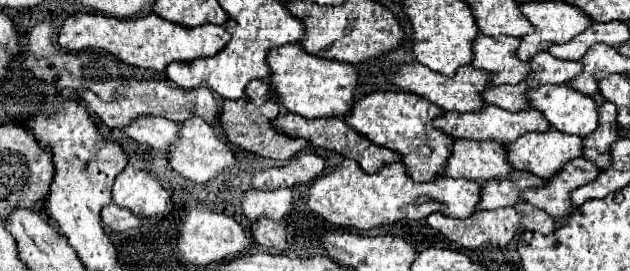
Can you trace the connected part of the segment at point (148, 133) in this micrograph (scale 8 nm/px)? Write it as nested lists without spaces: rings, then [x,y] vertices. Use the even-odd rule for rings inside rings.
[[[136,117],[124,127],[124,133],[138,143],[144,143],[156,151],[166,151],[166,145],[176,137],[178,123],[164,117]]]

